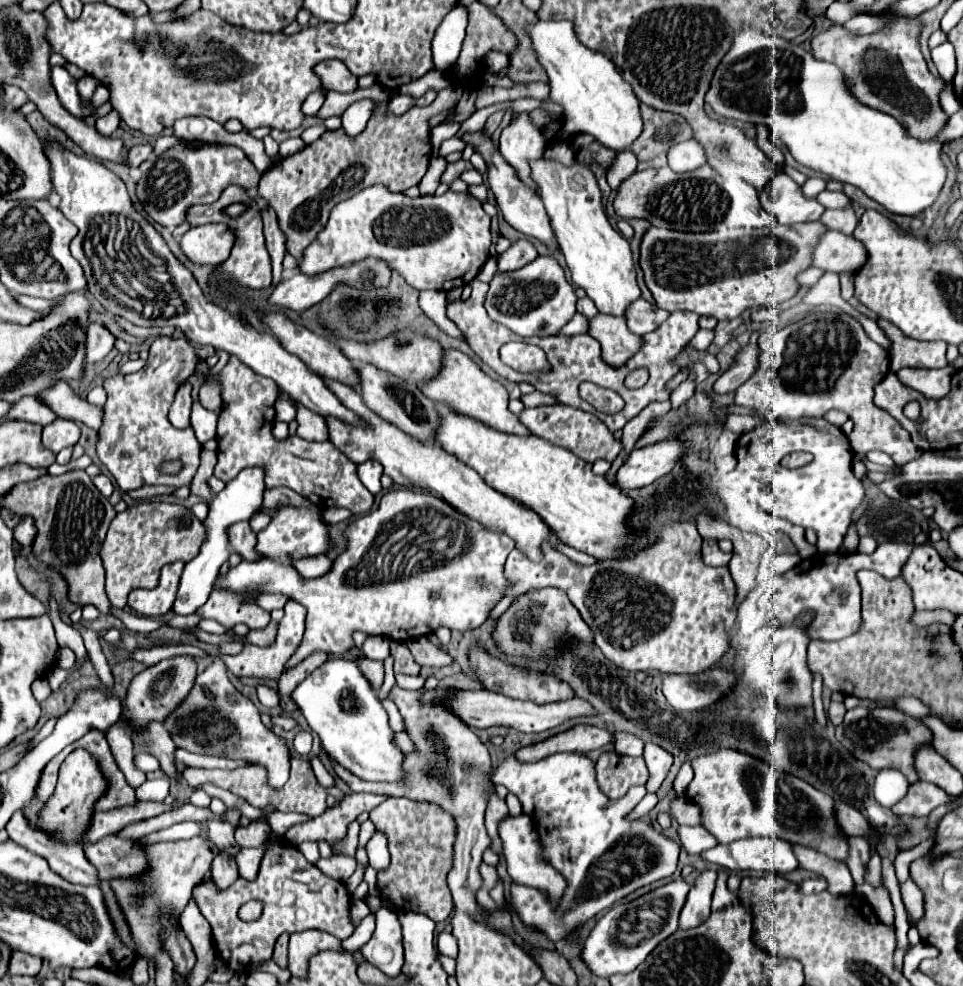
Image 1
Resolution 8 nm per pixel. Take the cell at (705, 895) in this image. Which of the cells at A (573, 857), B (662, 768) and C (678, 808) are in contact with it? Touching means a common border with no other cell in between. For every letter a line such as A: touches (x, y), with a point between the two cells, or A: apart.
A: apart
B: apart
C: apart

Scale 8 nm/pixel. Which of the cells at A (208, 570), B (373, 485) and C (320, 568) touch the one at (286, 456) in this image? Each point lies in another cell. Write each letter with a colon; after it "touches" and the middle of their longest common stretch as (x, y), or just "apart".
A: touches (246, 468)
B: touches (362, 482)
C: apart

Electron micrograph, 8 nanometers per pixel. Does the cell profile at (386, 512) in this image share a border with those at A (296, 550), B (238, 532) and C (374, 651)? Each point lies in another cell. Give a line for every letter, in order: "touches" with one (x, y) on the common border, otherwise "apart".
A: touches (277, 560)
B: touches (252, 560)
C: touches (380, 635)

